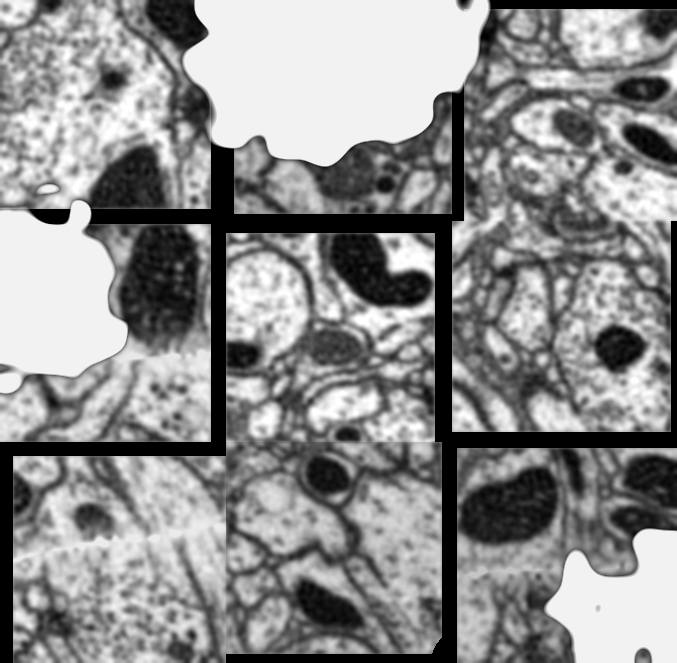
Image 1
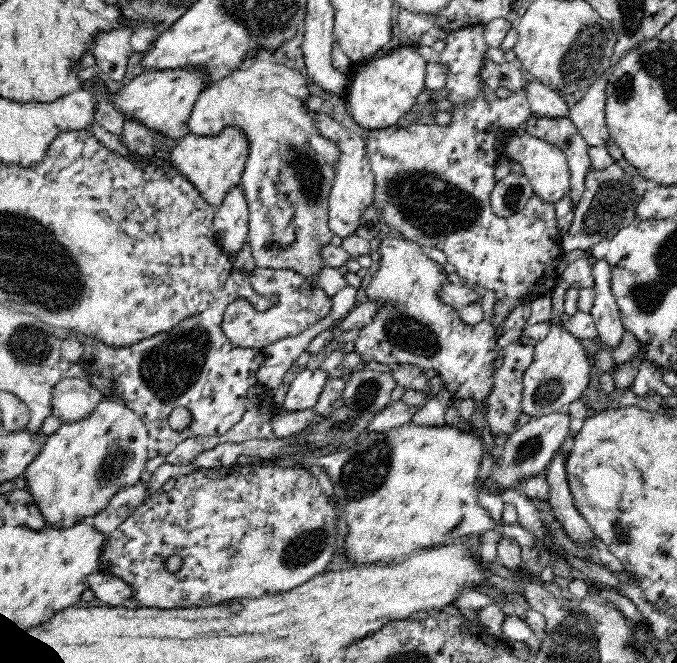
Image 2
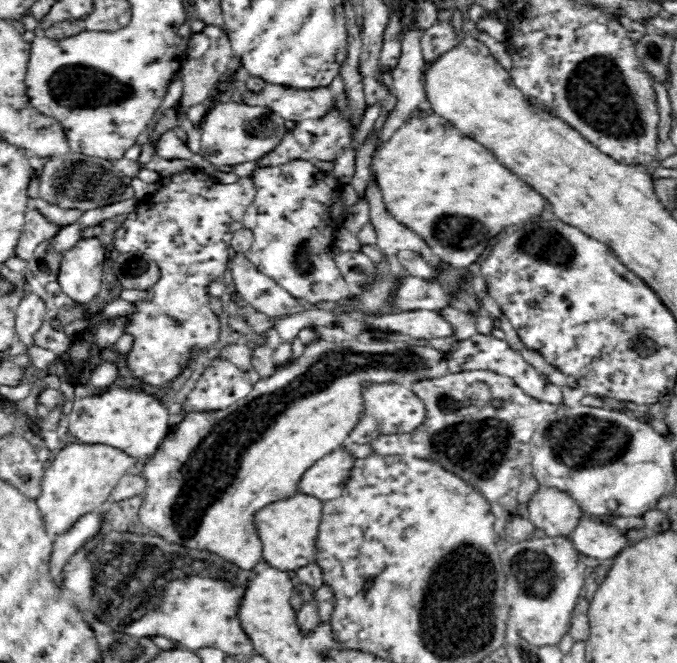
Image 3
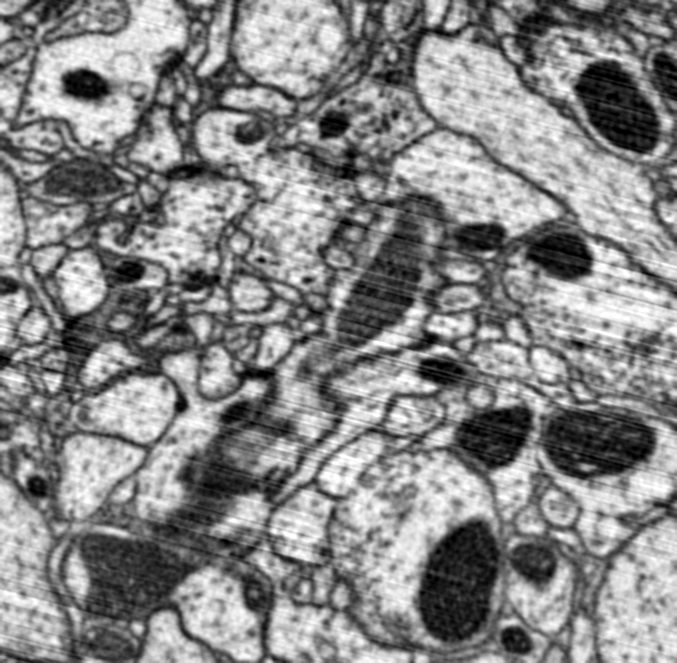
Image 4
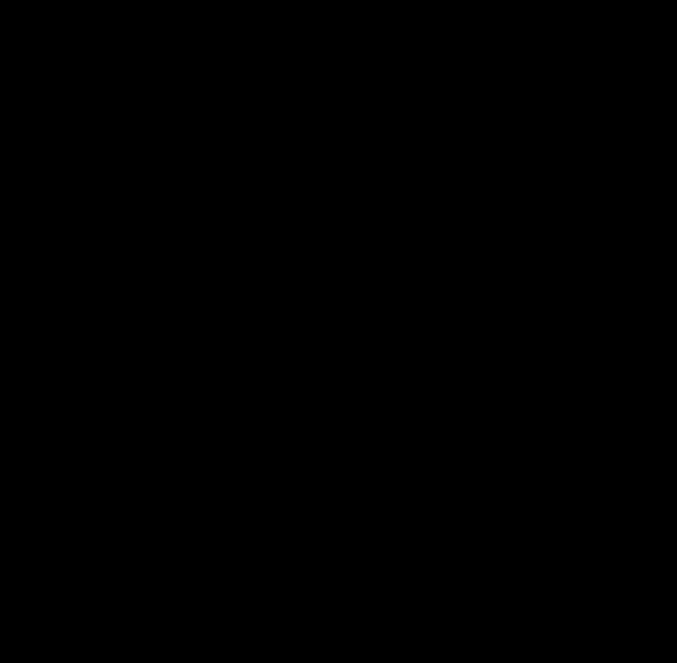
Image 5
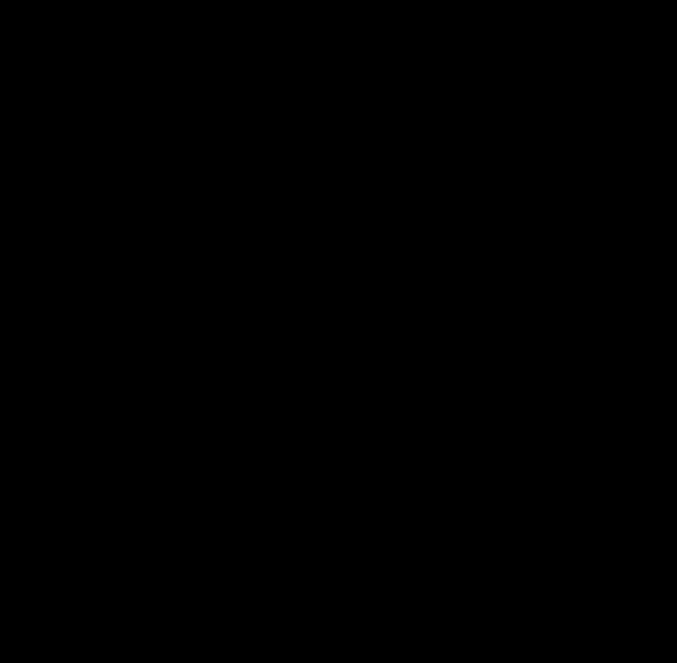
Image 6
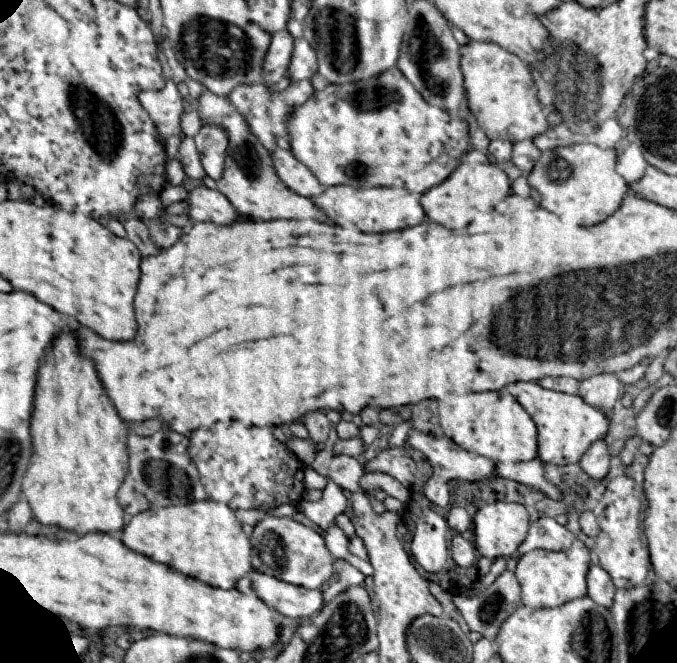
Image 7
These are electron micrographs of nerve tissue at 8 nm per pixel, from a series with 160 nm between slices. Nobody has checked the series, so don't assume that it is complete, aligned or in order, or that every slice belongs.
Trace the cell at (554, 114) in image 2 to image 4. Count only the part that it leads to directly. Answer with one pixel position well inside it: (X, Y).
(34, 327)

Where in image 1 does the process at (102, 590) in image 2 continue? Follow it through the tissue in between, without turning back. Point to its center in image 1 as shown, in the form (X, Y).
(421, 451)

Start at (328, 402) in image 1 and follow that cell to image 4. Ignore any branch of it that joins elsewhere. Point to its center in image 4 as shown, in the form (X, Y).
(83, 286)

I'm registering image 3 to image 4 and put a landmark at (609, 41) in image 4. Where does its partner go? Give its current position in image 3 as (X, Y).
(609, 41)

